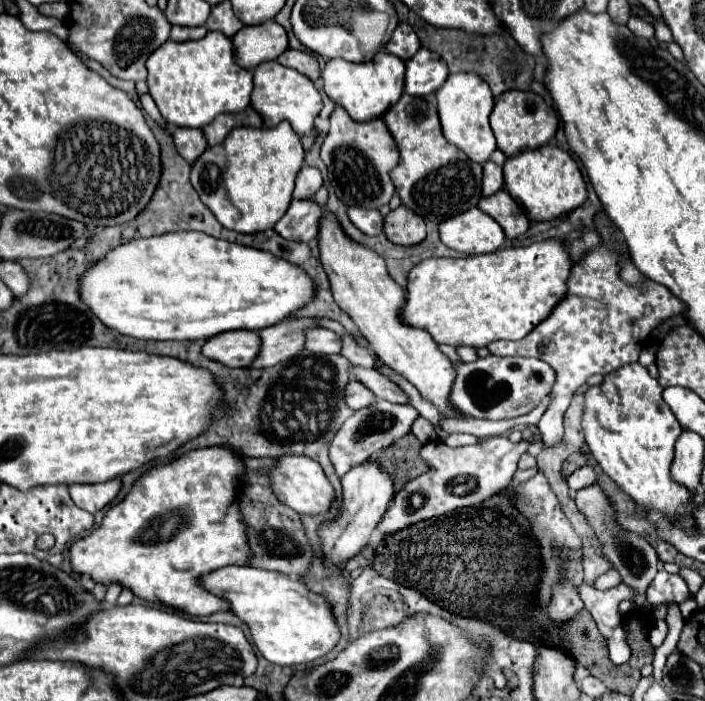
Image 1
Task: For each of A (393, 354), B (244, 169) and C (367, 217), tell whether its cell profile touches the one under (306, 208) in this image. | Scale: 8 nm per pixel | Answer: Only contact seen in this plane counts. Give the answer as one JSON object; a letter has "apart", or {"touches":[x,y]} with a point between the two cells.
{"A":{"touches":[318,224]},"B":{"touches":[283,214]},"C":"apart"}

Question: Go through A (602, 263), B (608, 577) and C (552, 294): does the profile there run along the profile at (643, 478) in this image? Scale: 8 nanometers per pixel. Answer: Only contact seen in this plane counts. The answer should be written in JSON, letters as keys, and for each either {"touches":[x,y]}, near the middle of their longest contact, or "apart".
{"A":{"touches":[620,367]},"B":"apart","C":"apart"}

